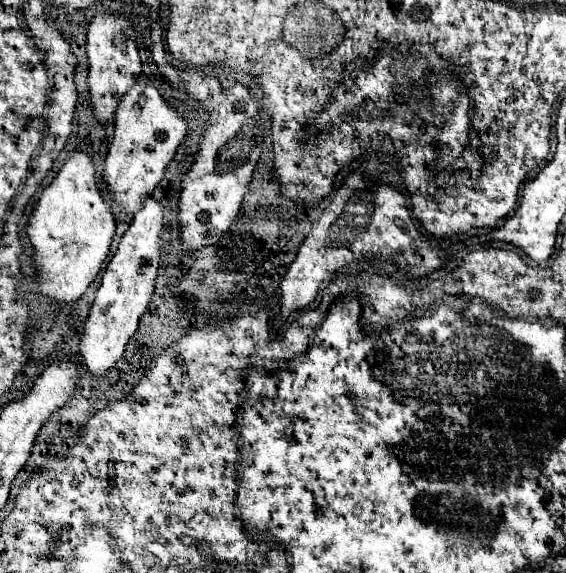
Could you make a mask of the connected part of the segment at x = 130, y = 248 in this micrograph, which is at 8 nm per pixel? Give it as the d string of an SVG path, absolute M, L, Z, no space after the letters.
M148 197L144 201L142 211L136 213L132 219L128 231L124 233L116 255L108 263L102 283L96 291L96 299L92 303L90 315L84 325L84 333L80 339L80 355L84 367L94 375L102 377L106 375L116 361L122 357L130 337L134 335L138 327L140 315L148 309L148 303L154 295L154 281L158 275L158 263L160 263L160 247L162 247L162 203L154 197Z

